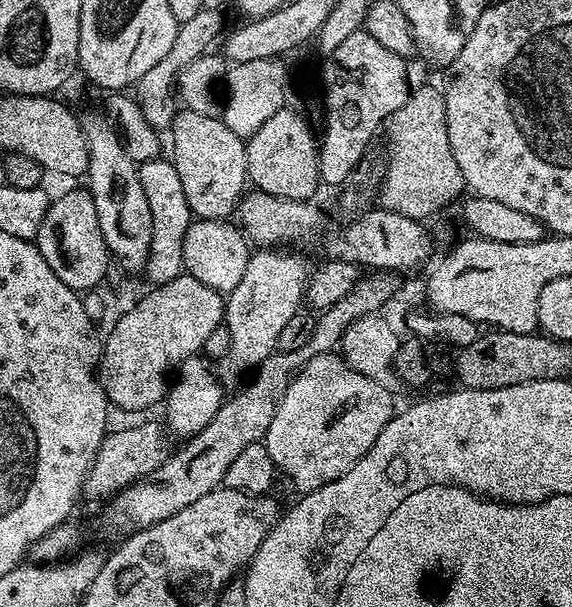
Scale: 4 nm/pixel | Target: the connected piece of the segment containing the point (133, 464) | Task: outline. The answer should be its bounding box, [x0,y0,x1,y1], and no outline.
[83,422,173,499]

